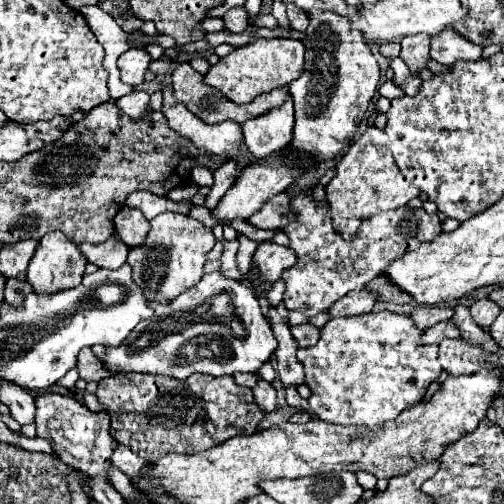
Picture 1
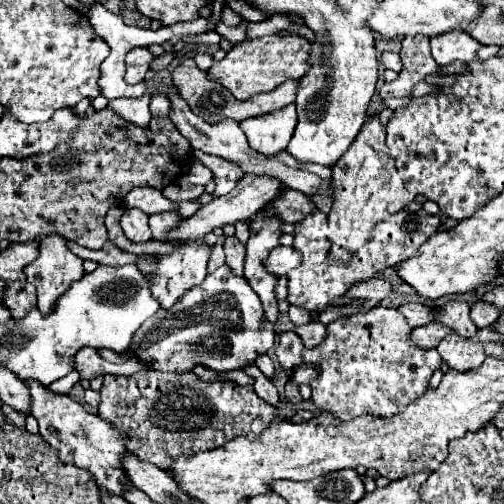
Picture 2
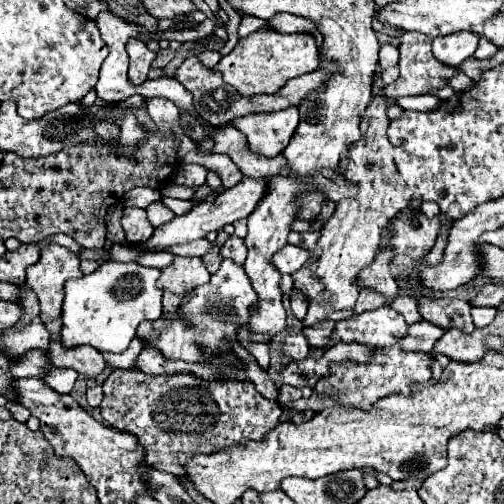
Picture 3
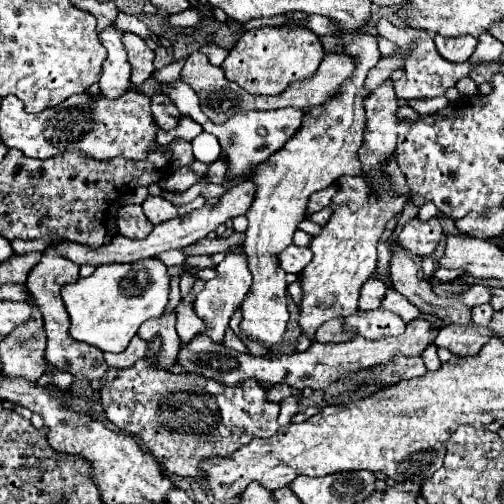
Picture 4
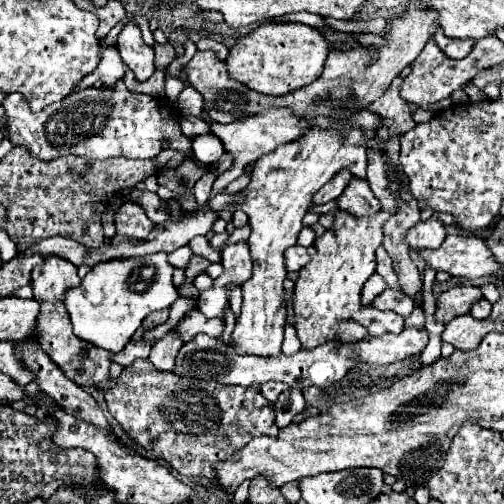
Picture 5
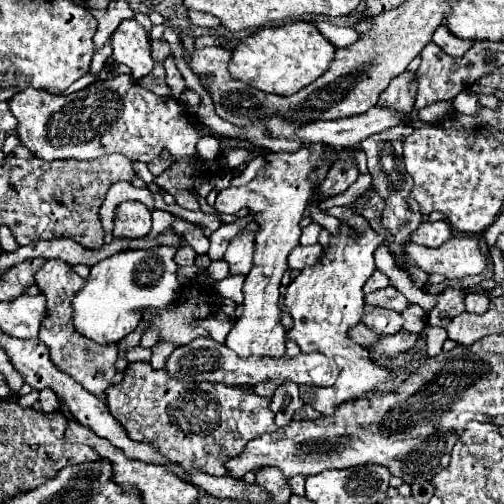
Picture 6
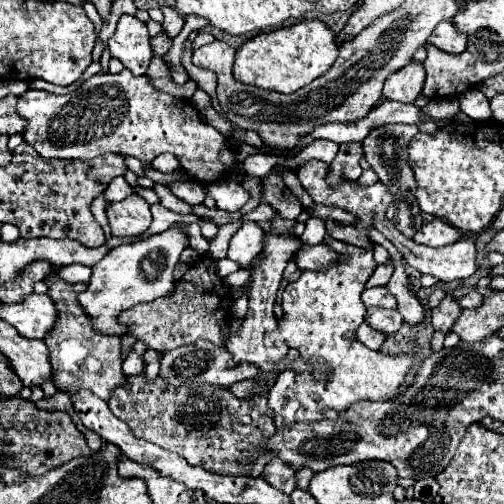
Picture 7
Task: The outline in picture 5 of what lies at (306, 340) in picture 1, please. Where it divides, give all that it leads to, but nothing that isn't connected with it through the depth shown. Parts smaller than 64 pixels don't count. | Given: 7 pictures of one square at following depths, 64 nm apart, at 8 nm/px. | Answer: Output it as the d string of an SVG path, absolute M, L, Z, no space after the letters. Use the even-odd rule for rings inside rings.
M346 320L338 324L338 340L340 342L360 342L362 338L368 338L368 332L364 332L364 328L360 328L360 324Z

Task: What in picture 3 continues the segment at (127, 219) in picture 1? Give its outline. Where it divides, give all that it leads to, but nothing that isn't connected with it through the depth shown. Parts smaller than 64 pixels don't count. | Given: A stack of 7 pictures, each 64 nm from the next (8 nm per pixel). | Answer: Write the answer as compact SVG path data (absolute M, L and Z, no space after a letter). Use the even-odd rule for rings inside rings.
M124 208L122 228L126 232L126 240L132 242L132 244L146 242L154 232L152 224L148 224L146 212L140 210L140 208Z

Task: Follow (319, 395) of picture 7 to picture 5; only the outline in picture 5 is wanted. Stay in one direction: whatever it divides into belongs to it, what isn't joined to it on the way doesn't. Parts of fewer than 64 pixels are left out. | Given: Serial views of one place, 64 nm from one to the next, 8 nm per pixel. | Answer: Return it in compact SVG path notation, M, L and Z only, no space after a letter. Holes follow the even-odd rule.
M346 210L334 214L334 224L316 238L316 254L300 270L300 278L294 288L294 318L296 334L302 342L302 348L316 348L326 342L336 340L336 324L348 320L354 312L362 308L360 292L364 282L376 272L374 250L382 244L382 228L392 212L378 212L374 216L354 216Z

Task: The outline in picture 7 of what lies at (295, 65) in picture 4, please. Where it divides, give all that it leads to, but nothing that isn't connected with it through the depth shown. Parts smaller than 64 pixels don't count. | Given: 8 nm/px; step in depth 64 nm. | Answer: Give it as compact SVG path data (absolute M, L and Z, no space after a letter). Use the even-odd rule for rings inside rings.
M304 20L288 28L262 32L246 40L236 50L232 74L236 80L244 84L274 90L280 94L292 94L302 86L310 84L312 80L316 80L318 76L322 76L336 62L336 56L338 46L334 32L320 20Z

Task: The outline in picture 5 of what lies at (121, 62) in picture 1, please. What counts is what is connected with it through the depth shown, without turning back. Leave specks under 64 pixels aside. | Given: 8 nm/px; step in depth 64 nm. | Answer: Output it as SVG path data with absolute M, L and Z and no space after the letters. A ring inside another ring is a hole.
M126 24L124 30L118 36L118 48L120 56L126 62L126 66L134 72L138 82L144 82L152 76L156 70L154 66L154 50L144 44L140 28L134 24Z

